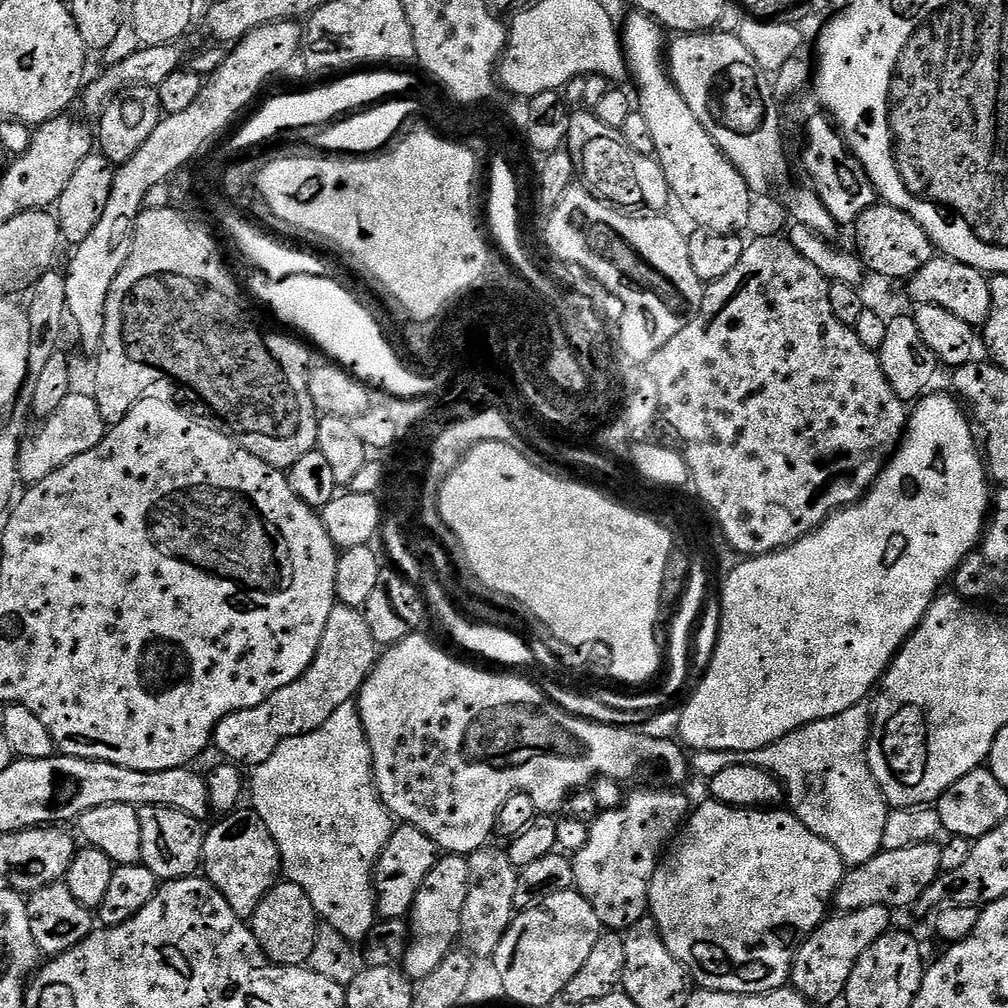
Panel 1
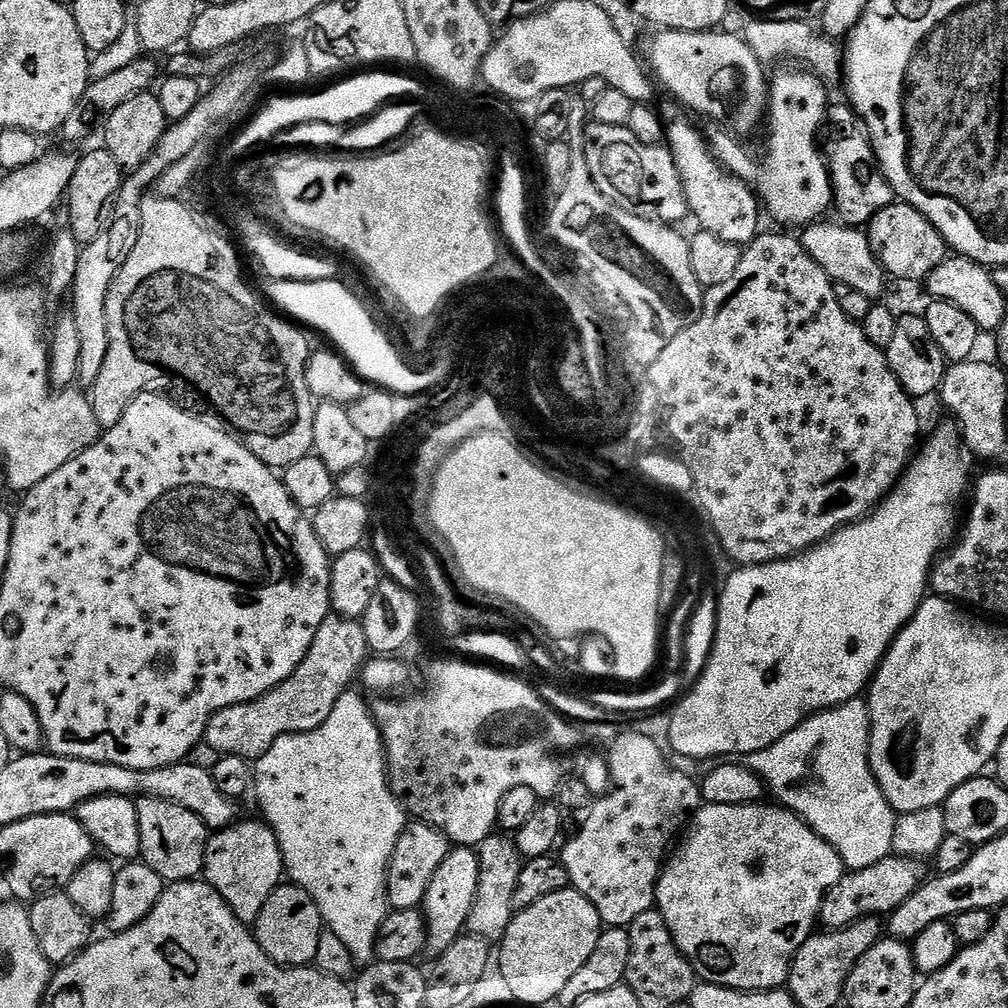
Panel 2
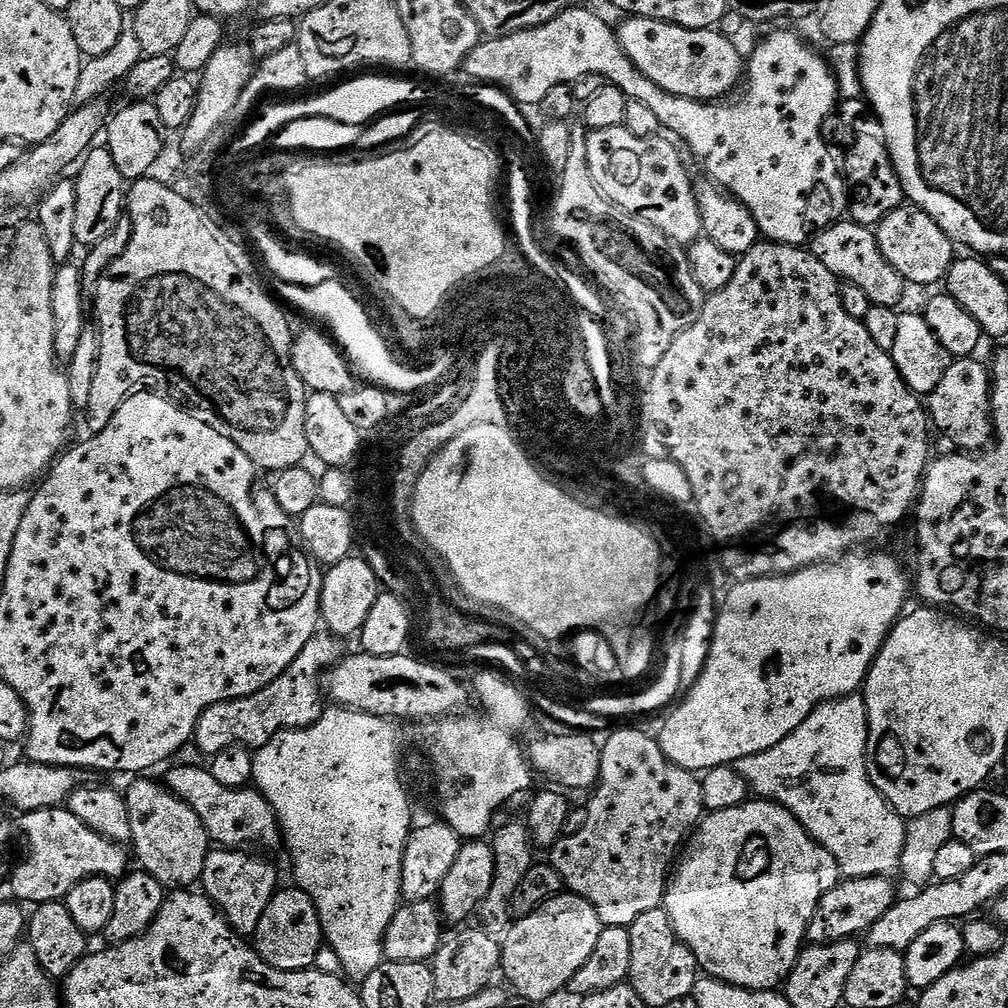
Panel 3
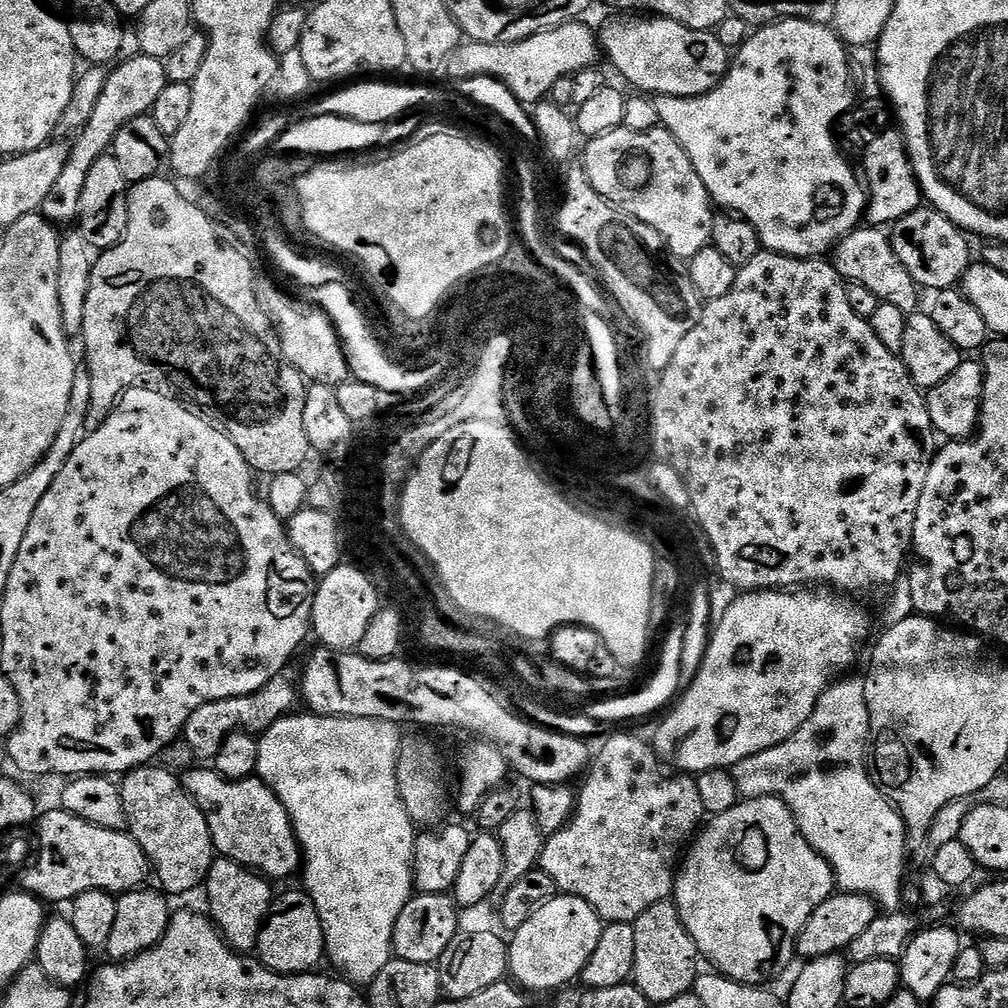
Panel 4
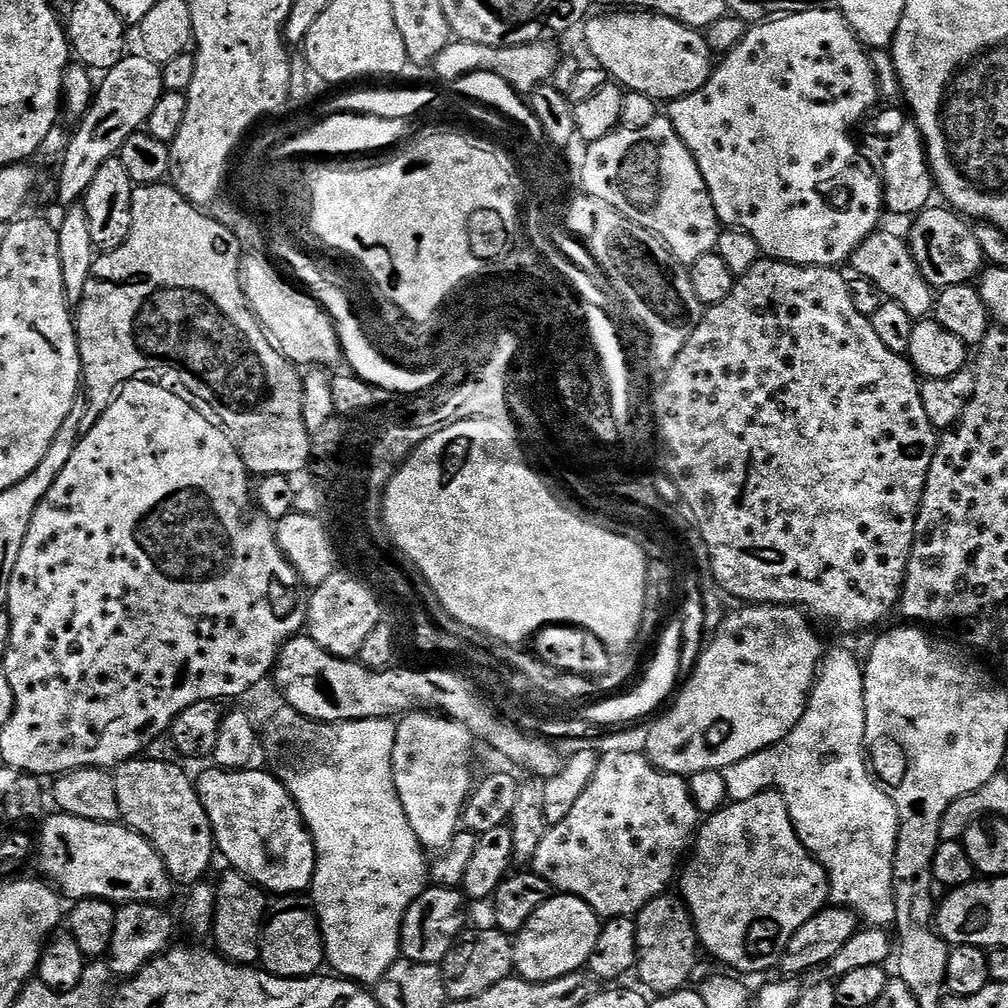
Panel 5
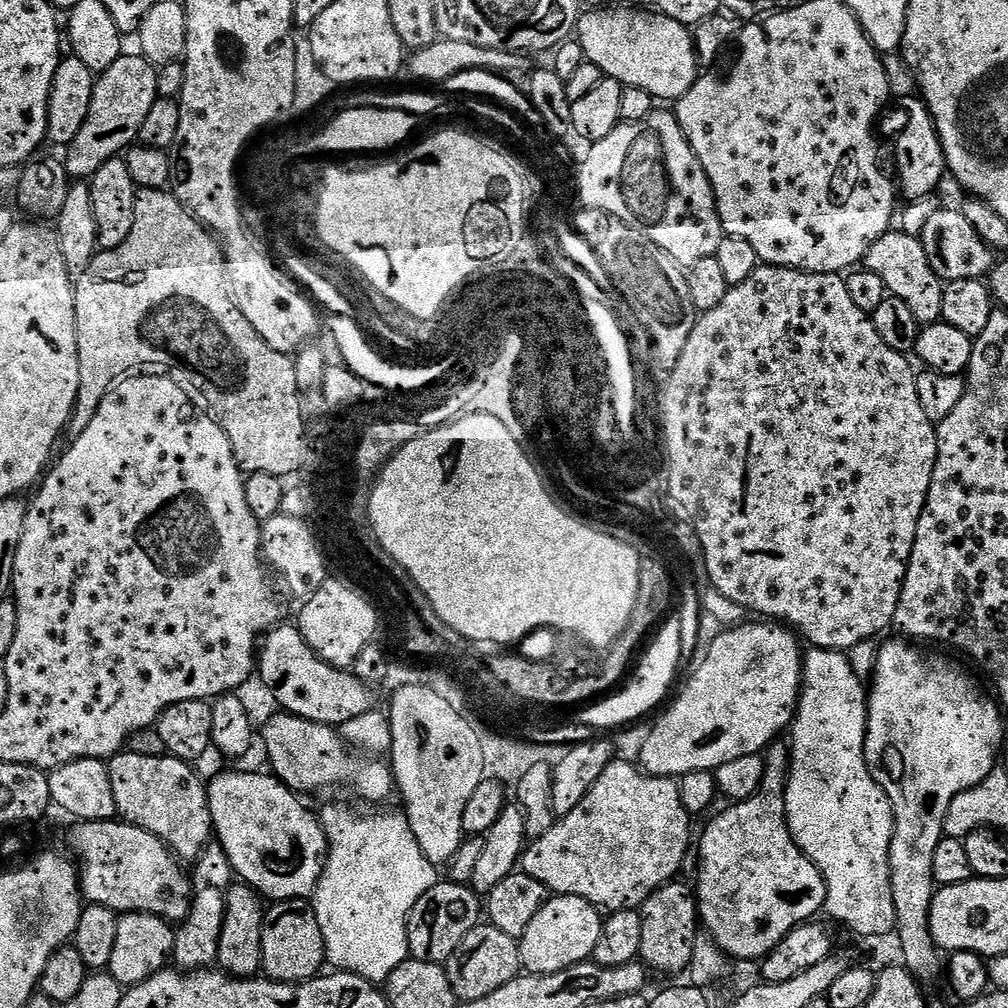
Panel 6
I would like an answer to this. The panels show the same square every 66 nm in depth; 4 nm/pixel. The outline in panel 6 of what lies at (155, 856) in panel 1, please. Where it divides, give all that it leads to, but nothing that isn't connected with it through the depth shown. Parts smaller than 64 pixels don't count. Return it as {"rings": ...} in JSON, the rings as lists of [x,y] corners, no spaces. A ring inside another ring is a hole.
{"rings":[[[129,750],[117,752],[107,766],[119,819],[157,836],[177,860],[195,862],[214,836],[208,789],[195,767],[170,755],[146,757]]]}

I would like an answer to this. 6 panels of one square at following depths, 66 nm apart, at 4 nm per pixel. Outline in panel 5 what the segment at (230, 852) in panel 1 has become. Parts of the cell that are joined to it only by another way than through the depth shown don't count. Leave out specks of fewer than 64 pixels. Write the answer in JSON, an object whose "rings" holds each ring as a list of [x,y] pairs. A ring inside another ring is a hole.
{"rings":[[[235,870],[225,871],[225,876],[220,881],[215,881],[216,889],[216,909],[212,919],[211,939],[216,939],[214,943],[215,951],[227,960],[233,960],[236,964],[255,965],[260,959],[260,936],[264,932],[264,921],[266,913],[270,907],[269,897],[263,888],[260,888],[253,880],[248,880],[242,873]]]}

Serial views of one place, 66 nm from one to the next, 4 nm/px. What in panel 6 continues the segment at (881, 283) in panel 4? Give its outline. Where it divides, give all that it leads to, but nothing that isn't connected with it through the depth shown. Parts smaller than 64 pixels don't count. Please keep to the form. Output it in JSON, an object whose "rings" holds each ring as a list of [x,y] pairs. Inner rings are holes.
{"rings":[[[889,230],[865,254],[862,264],[878,274],[882,282],[886,282],[889,296],[902,298],[902,302],[906,302],[910,310],[914,310],[914,318],[918,318],[921,326],[941,323],[945,281],[940,280],[938,274],[934,274],[920,237],[899,230]]]}

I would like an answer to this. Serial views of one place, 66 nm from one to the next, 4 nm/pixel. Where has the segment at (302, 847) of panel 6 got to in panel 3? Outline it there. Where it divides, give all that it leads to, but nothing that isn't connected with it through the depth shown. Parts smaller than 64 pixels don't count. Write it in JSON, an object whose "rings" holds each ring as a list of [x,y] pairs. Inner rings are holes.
{"rings":[[[180,764],[169,770],[166,787],[182,802],[189,804],[198,818],[202,818],[202,826],[206,826],[208,839],[213,845],[237,850],[244,850],[249,846],[257,849],[281,847],[280,819],[274,814],[270,802],[266,802],[266,798],[255,787],[222,786],[222,782],[216,781],[207,767]]]}

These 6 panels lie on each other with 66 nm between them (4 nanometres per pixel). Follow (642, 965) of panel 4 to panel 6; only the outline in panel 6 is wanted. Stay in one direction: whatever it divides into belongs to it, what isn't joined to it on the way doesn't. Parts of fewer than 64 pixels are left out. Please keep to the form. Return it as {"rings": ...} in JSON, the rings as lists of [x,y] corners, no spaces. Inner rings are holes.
{"rings":[[[680,883],[663,884],[661,888],[654,890],[654,894],[650,894],[650,898],[646,898],[646,902],[638,909],[642,918],[642,950],[639,959],[644,967],[653,973],[665,972],[668,976],[674,975],[675,972],[683,973],[694,953],[700,909],[693,885]]]}

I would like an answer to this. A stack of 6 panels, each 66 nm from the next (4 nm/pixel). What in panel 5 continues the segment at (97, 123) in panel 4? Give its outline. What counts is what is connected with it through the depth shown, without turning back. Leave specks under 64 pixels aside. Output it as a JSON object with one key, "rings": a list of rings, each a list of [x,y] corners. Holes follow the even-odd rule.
{"rings":[[[143,54],[125,55],[118,66],[103,73],[101,80],[104,81],[99,81],[88,112],[75,125],[70,146],[66,146],[59,157],[60,181],[56,184],[56,192],[64,206],[76,206],[83,201],[98,169],[108,160],[117,159],[126,138],[147,125],[154,106],[158,106],[158,98],[164,93],[161,65]]]}

